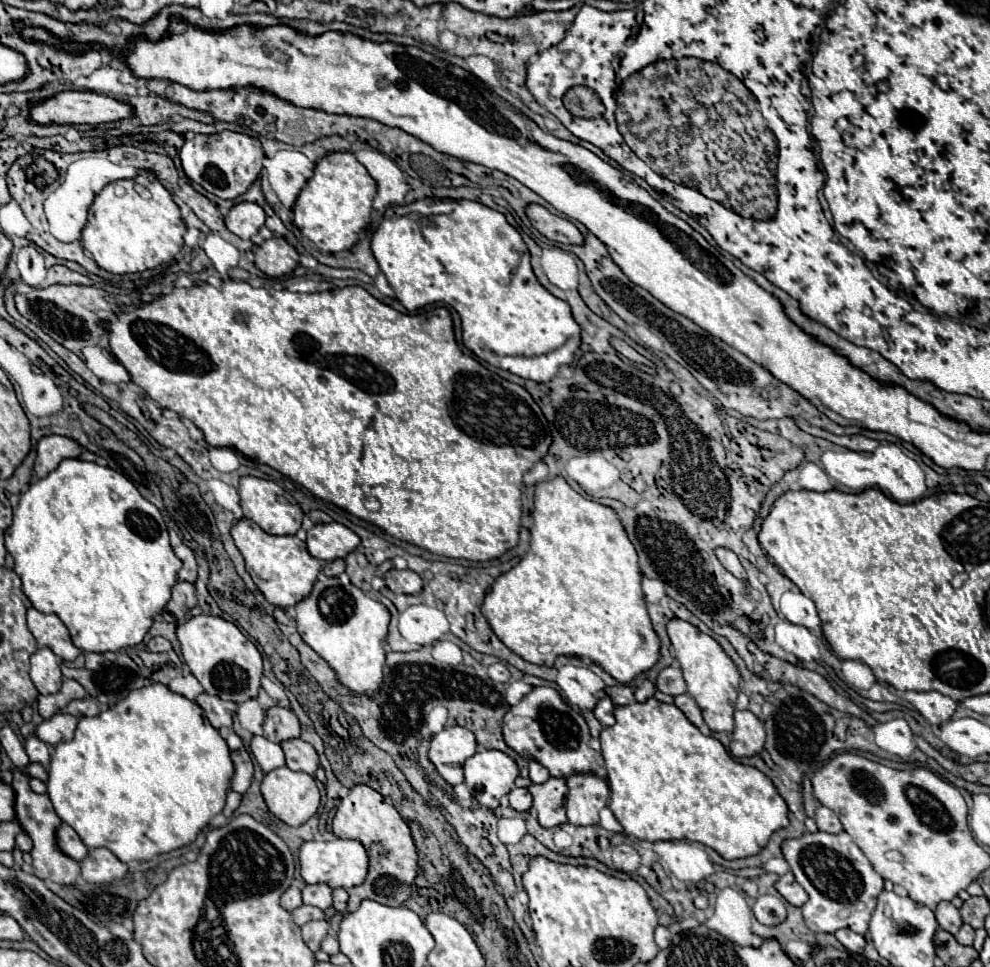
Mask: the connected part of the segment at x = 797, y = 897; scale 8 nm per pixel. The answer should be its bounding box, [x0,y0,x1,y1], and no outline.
[775,871,809,907]

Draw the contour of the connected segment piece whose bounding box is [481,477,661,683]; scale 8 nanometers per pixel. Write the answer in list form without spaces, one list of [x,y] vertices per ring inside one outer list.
[[[555,477],[535,487],[535,507],[531,517],[531,549],[511,571],[495,581],[481,609],[493,633],[513,653],[535,665],[553,667],[559,655],[589,657],[619,683],[629,683],[639,673],[651,669],[659,659],[661,643],[647,615],[637,551],[617,513],[601,503],[581,497],[563,477]]]

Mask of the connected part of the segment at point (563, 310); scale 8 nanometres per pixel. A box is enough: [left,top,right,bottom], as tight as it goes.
[371,201,581,383]

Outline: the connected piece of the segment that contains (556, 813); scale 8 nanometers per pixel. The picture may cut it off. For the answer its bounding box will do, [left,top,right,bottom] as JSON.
[529,777,567,827]

